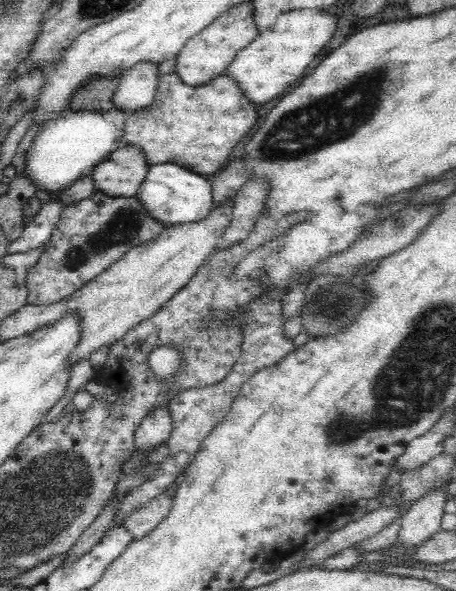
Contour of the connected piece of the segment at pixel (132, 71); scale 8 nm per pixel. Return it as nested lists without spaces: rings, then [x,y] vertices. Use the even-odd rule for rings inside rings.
[[[141,61],[119,76],[112,97],[114,109],[127,115],[150,106],[158,89],[158,64]]]

